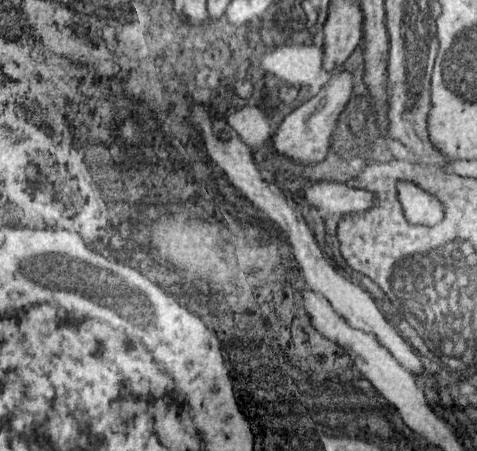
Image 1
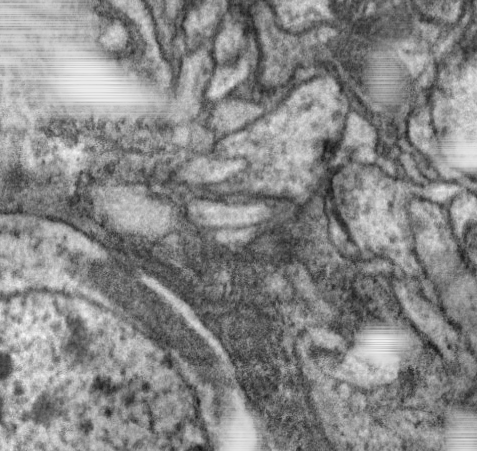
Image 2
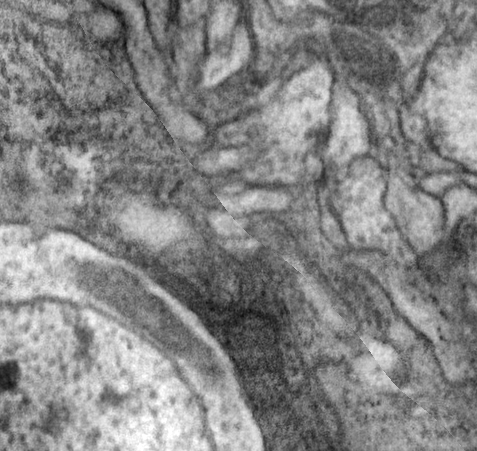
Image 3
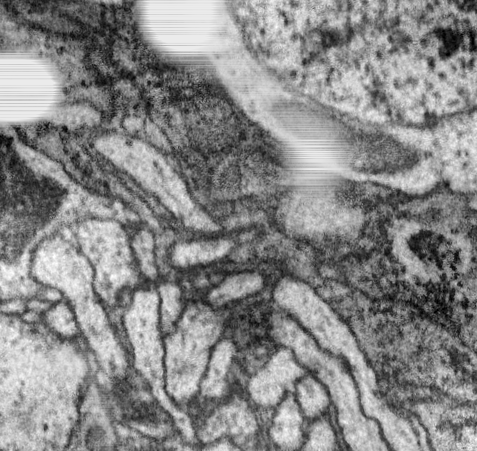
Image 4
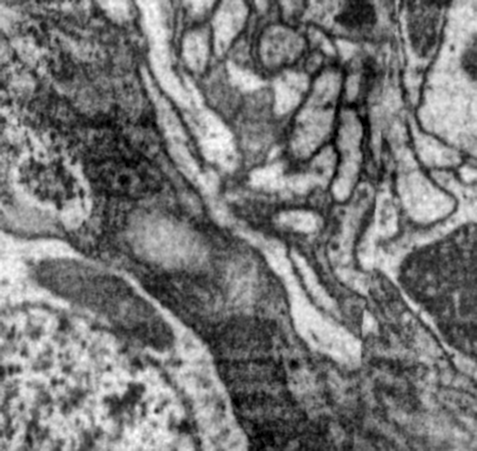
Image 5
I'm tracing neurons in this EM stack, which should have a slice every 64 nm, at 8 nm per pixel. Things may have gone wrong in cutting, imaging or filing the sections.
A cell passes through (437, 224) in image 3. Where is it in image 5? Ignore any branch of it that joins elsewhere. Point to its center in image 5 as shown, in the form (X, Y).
(420, 200)

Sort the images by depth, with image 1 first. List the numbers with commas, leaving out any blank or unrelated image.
1, 5, 4, 3, 2

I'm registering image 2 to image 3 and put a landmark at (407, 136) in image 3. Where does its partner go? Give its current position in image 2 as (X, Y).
(414, 145)

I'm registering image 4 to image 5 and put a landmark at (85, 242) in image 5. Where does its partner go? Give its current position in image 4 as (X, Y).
(387, 195)

